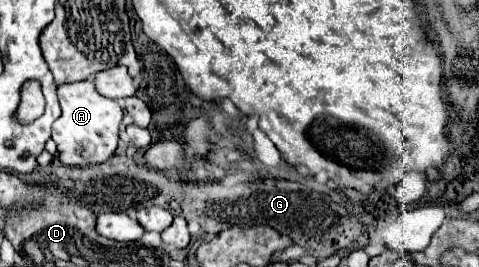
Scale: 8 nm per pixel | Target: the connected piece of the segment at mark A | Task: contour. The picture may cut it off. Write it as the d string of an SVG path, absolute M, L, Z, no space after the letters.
M93 80L63 84L57 88L57 96L61 102L61 116L53 124L53 142L59 150L59 162L63 166L87 166L109 160L119 142L119 124L123 118L121 106L115 100L101 96L95 90Z

